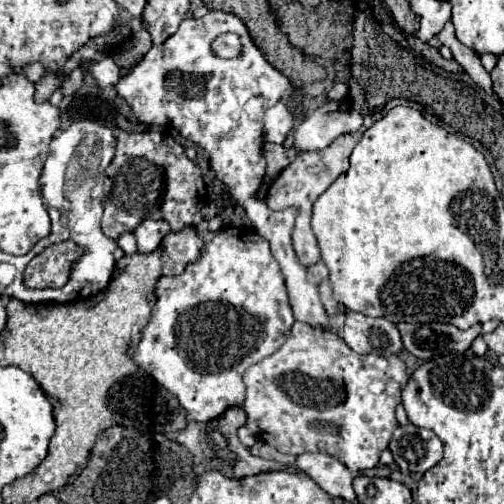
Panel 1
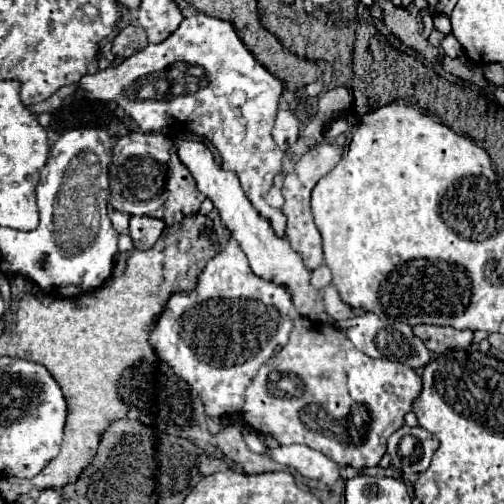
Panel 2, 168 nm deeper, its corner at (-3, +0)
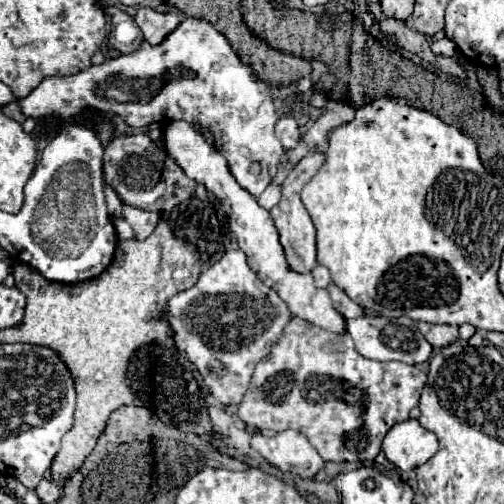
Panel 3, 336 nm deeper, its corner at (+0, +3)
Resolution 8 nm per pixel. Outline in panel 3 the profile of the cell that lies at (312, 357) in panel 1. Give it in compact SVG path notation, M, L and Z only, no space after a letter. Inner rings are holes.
M293 318L281 340L273 346L271 354L263 358L255 372L253 380L239 404L239 418L257 430L271 428L275 432L295 428L307 436L313 448L327 462L373 462L381 452L381 442L385 434L397 424L409 420L409 412L419 404L419 396L427 374L417 366L403 362L377 362L363 358L347 332L335 334L317 328L315 324Z

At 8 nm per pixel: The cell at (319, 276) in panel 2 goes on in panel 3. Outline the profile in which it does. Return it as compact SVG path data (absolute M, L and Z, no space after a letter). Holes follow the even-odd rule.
M317 264L317 266L311 270L311 274L313 274L313 278L315 278L315 286L317 286L317 288L327 288L327 286L331 284L331 272L329 272L325 266Z

